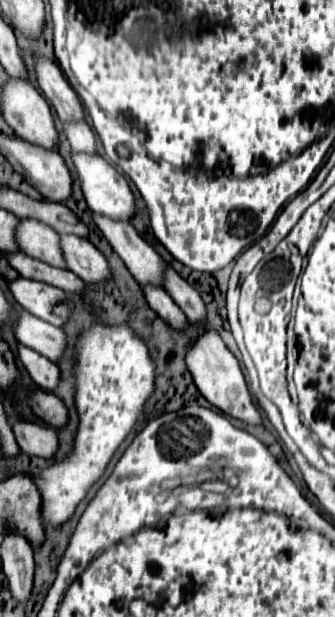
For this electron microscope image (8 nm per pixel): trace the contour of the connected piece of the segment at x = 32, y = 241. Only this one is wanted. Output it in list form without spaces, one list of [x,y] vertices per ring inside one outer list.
[[[18,218],[16,244],[32,258],[40,258],[50,266],[66,268],[58,234],[44,222],[36,222],[34,218]]]

